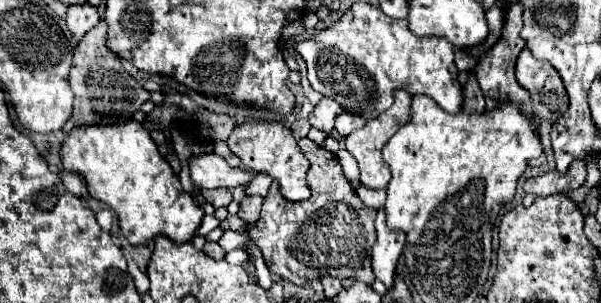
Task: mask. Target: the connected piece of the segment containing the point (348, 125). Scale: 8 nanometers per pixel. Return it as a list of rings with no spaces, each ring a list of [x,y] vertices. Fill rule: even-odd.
[[[343,112],[337,120],[335,120],[335,132],[339,136],[349,136],[353,130],[359,130],[361,126],[365,126],[365,120],[357,114],[351,112]]]

